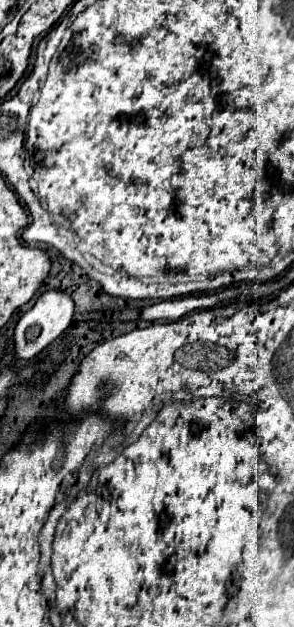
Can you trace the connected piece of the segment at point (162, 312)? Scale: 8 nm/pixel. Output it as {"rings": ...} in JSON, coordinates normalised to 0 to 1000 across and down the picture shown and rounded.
{"rings":[[[748,467],[721,470],[673,470],[673,474],[619,474],[619,477],[578,477],[578,480],[544,480],[524,483],[497,493],[476,496],[476,506],[497,512],[531,512],[531,509],[612,509],[653,496],[680,493],[714,493],[748,480]]]}

